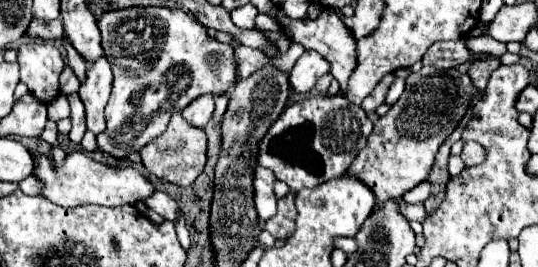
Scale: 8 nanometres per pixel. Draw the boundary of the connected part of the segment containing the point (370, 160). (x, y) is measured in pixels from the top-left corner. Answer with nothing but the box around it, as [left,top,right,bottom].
[346,67,478,203]

